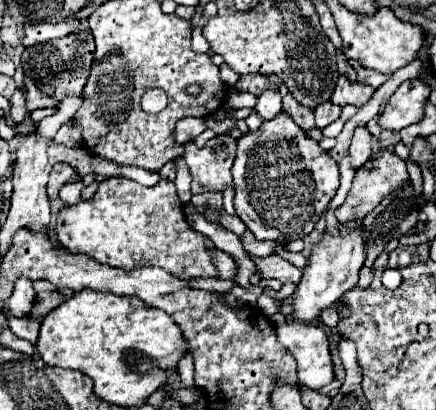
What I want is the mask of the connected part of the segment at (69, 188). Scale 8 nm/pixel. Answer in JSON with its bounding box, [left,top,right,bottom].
[60,174,84,204]

